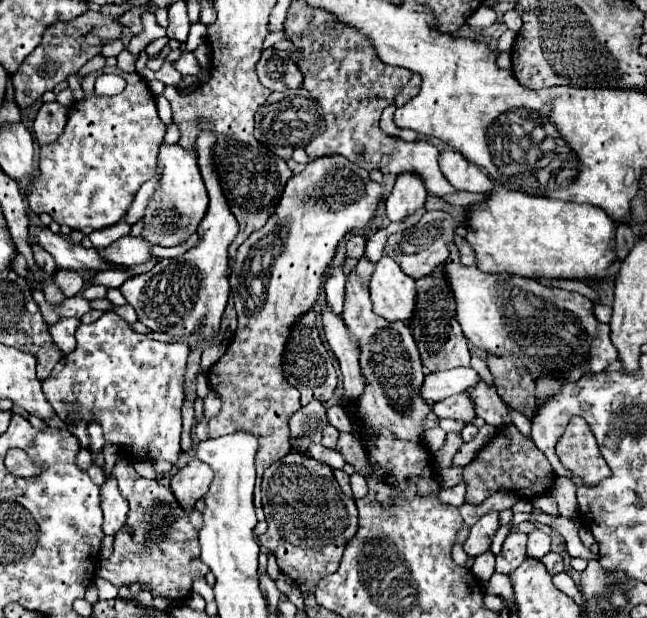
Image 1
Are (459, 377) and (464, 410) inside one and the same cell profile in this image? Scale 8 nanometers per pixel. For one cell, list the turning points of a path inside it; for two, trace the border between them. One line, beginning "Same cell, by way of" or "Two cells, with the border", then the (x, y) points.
Two cells, with the border (432, 404), (439, 402), (444, 398), (449, 398), (454, 394), (467, 392)

